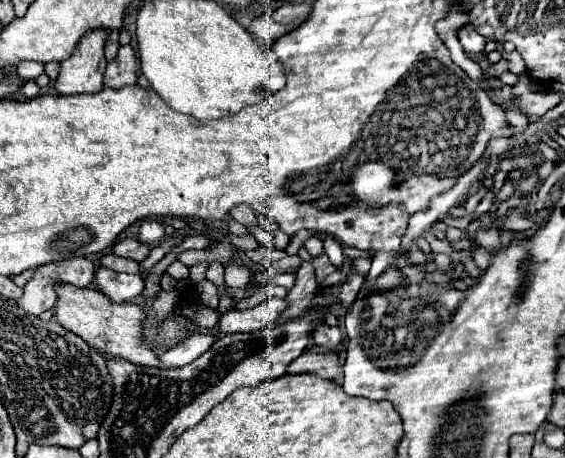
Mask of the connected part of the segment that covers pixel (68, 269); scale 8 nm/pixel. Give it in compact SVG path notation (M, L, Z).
M72 257L66 261L48 263L36 269L34 277L26 283L24 295L16 301L24 311L40 315L58 301L56 285L68 283L76 287L88 287L92 283L92 261L86 257Z

